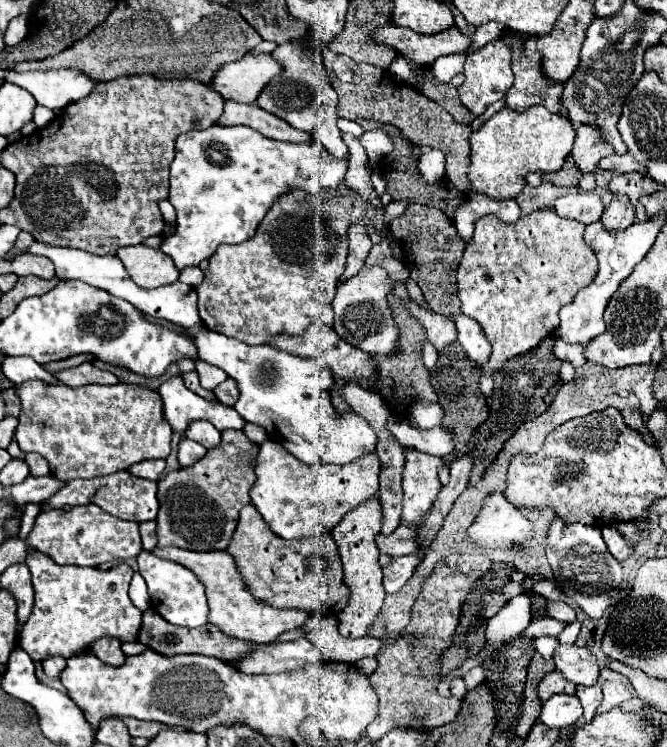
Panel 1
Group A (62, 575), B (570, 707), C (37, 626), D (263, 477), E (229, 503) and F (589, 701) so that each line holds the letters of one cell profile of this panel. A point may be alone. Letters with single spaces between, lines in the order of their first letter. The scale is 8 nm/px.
A C
B
D
E
F

